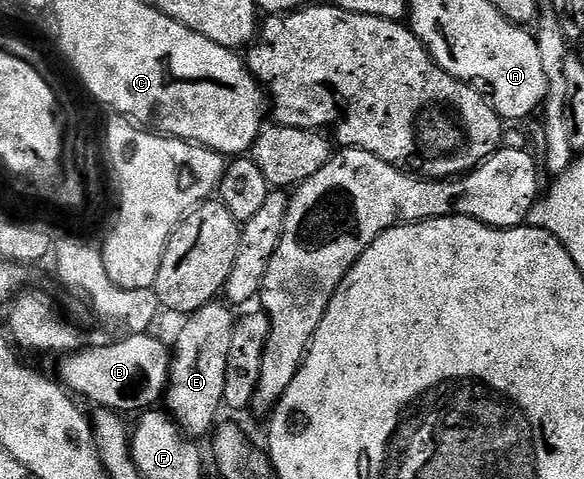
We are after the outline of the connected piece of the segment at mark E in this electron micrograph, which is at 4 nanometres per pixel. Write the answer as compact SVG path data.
M217 299L187 314L183 318L184 326L176 337L176 349L174 345L171 350L166 409L183 433L193 439L201 439L208 432L211 434L217 428L216 416L222 413L226 391L226 359L230 359L230 342L234 340L234 327L238 320L237 314L231 311L223 300Z

